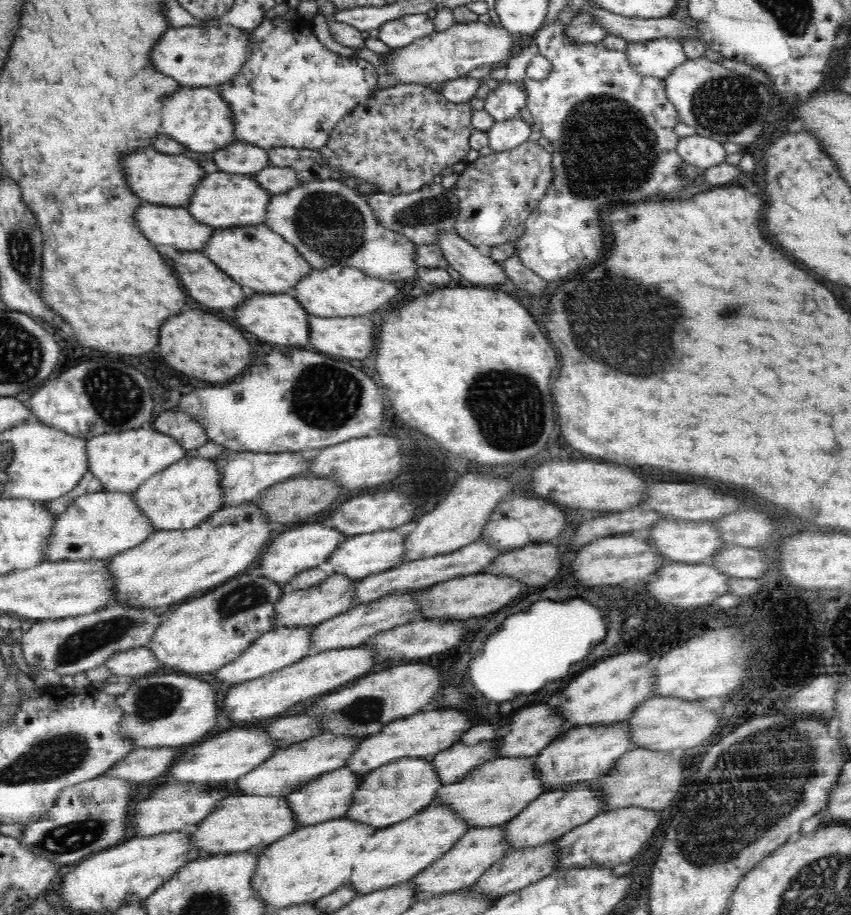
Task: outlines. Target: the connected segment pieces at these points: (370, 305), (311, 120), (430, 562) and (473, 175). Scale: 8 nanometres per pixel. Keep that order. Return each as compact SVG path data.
M332 266L326 270L314 269L309 277L298 283L292 293L310 314L324 318L366 316L374 310L390 306L396 298L400 298L400 290L394 283L366 276L360 269L342 266Z
M268 17L264 19L262 24L253 30L253 38L255 38L255 44L257 45L253 48L251 61L247 62L245 69L238 74L237 77L234 77L230 82L225 82L224 85L215 87L220 91L220 94L230 102L234 109L237 122L237 138L239 138L240 141L246 141L266 149L274 147L321 149L329 143L330 135L333 134L336 125L344 117L349 117L349 114L352 114L360 104L365 104L369 98L372 98L378 91L382 90L380 86L378 86L378 76L380 76L380 72L378 72L378 68L376 68L374 64L356 56L346 57L330 51L324 44L318 41L313 31L308 32L306 26L300 24L300 21L301 19L298 18L297 20L285 23L283 17Z
M476 539L472 544L462 547L455 553L447 554L443 557L402 563L398 567L356 581L354 583L354 594L352 594L352 602L350 602L349 608L358 605L369 605L373 602L380 602L386 597L394 595L416 593L419 590L442 581L478 573L486 567L486 564L488 564L492 558L499 556L500 554L501 552L490 549L486 543Z
M526 141L512 150L493 151L485 157L475 155L466 165L455 186L451 188L462 201L458 233L470 244L477 246L482 254L489 256L491 248L508 242L518 226L525 223L526 218L538 207L552 180L552 153L548 153L536 141Z

